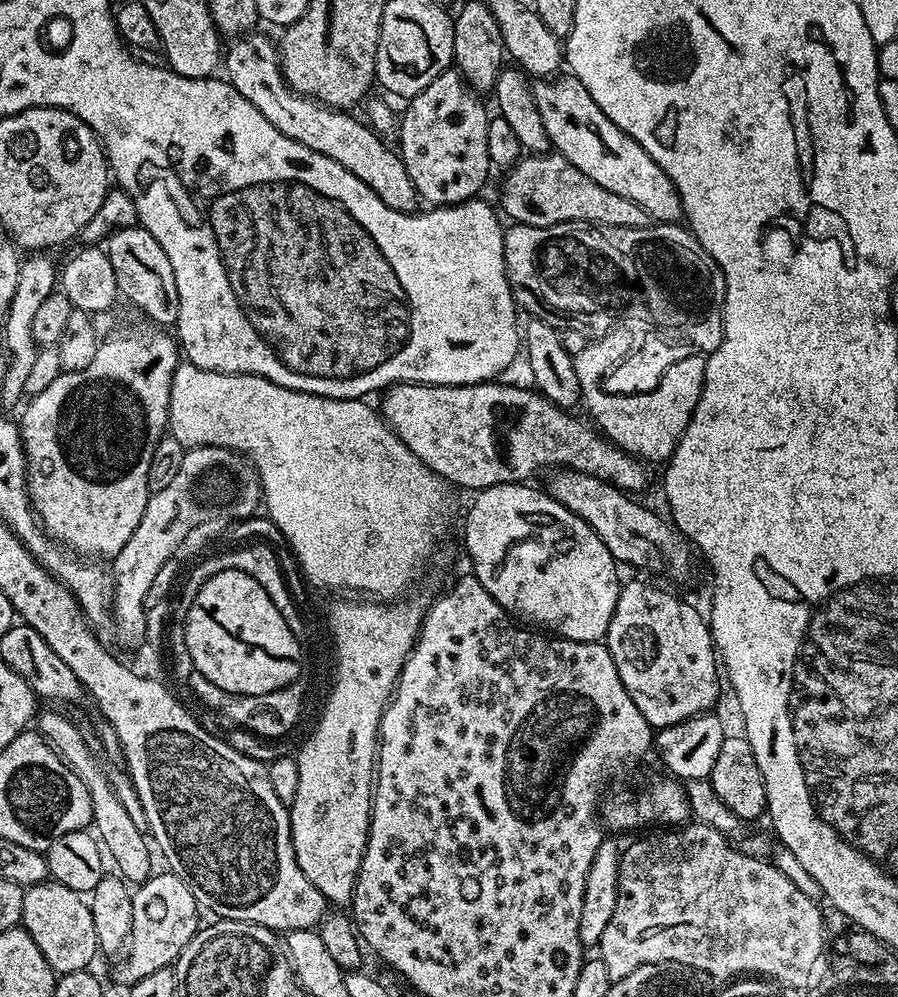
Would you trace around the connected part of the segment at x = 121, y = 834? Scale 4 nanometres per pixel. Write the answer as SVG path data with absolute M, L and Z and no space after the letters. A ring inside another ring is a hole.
M41 711L38 716L38 724L40 720L39 734L60 755L62 762L66 766L70 766L70 770L74 770L74 774L78 774L78 778L82 780L82 786L88 788L90 806L92 807L91 827L98 837L103 851L107 853L110 860L110 855L112 855L112 860L116 863L117 868L115 871L129 885L139 886L143 884L154 872L154 867L152 868L153 849L150 847L149 837L142 831L138 820L138 825L136 825L135 818L128 813L128 808L120 801L119 794L112 789L111 784L104 777L99 764L92 757L91 746L84 741L84 736L80 733L79 726L74 721L67 720L60 712L43 712ZM139 827L142 833L140 833Z

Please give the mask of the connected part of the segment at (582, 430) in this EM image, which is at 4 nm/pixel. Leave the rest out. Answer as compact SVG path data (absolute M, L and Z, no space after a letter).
M489 382L487 384L459 384L457 388L454 386L442 386L441 384L394 384L391 388L383 393L384 408L382 407L382 415L388 427L391 428L393 434L398 438L402 438L402 442L406 442L406 446L410 446L413 457L422 461L426 466L430 466L432 472L448 481L449 485L460 488L472 488L471 490L479 490L481 488L489 488L490 486L498 486L499 484L519 484L521 482L531 481L531 476L535 472L540 472L543 468L547 470L555 469L559 466L564 470L581 472L588 474L594 478L602 478L607 484L612 484L616 488L621 488L629 494L640 494L644 487L648 484L648 472L643 463L637 457L630 456L623 452L621 448L617 448L611 440L605 438L591 423L583 424L578 417L572 416L571 411L559 408L554 402L550 402L541 396L539 392L528 388L515 388L512 384L500 384L501 382Z

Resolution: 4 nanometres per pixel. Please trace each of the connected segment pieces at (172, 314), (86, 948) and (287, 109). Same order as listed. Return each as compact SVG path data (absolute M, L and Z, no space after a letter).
M139 226L135 228L117 228L106 240L106 251L110 258L110 266L114 266L116 290L141 312L141 317L147 318L157 326L175 325L178 318L178 286L174 286L174 269L170 267L170 258L166 258L166 250L158 246L154 234L150 234Z
M49 878L33 888L24 889L20 924L34 938L38 950L42 950L42 958L52 967L53 972L83 972L95 956L98 956L96 935L94 934L94 918L89 901L70 886L62 886Z
M253 30L235 37L229 48L227 45L222 64L225 69L228 67L228 83L260 111L270 126L286 134L286 138L294 138L294 142L302 142L302 146L310 146L310 150L318 150L318 154L326 154L326 158L334 158L334 162L346 166L346 170L350 170L354 178L362 178L362 182L366 182L366 186L370 186L386 206L399 212L417 211L416 187L414 182L410 182L410 174L406 174L399 151L395 147L387 148L380 141L383 139L363 119L352 117L351 111L329 108L311 96L301 96L292 91L284 83L284 73L280 71L277 45L270 37L258 33Z

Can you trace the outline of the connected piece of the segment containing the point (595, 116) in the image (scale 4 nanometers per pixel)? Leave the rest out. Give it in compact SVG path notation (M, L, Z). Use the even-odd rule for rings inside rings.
M564 74L559 78L541 79L535 85L534 91L538 102L538 114L542 114L546 134L550 134L550 142L559 155L566 157L574 166L578 166L578 170L582 170L582 174L586 174L586 178L594 178L594 182L598 182L598 186L606 186L606 190L610 190L614 194L622 194L622 198L630 198L630 202L638 202L638 206L642 206L653 221L671 224L681 219L680 195L674 182L670 182L670 178L664 173L662 166L658 166L654 162L654 158L650 158L650 154L646 154L646 150L642 150L642 146L638 146L638 142L634 142L634 138L630 138L630 134L626 134L621 128L614 126L614 122L610 122L610 118L606 118L606 114L602 114L598 102L594 102L594 98L590 98L590 90L586 90L586 86L582 86L582 82L578 82L571 74Z

